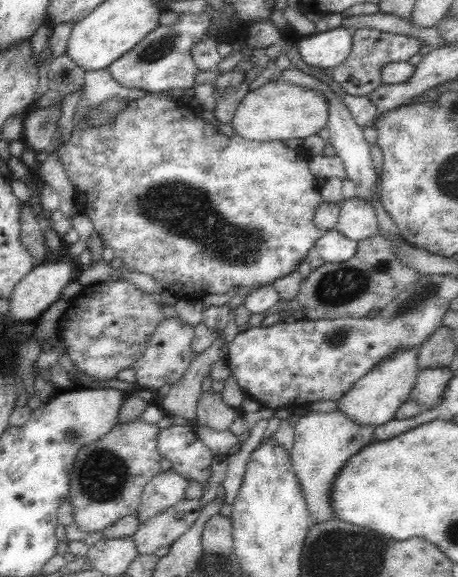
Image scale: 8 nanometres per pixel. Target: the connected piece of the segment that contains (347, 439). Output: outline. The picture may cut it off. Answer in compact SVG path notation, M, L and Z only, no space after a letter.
M339 409L331 412L310 410L299 418L295 425L295 443L290 454L295 475L303 487L305 501L309 505L310 525L335 518L330 507L330 484L351 456L375 441L375 429L376 426L371 424L358 424Z

